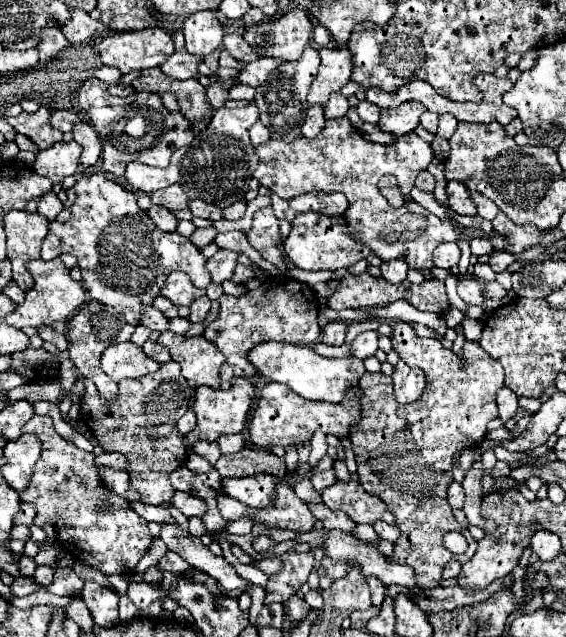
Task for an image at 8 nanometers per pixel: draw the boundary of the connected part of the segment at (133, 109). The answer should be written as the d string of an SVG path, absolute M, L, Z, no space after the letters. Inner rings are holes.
M90 78L80 86L78 100L86 116L90 116L94 130L100 134L102 140L102 168L114 176L122 176L124 168L130 160L138 160L148 166L164 168L170 164L172 154L182 148L190 146L194 140L190 122L180 112L170 112L166 106L162 106L162 100L154 92L134 92L126 98L116 98L106 92L106 84L98 78ZM140 116L146 124L144 134L140 130L140 136L132 136L130 122L132 118Z

